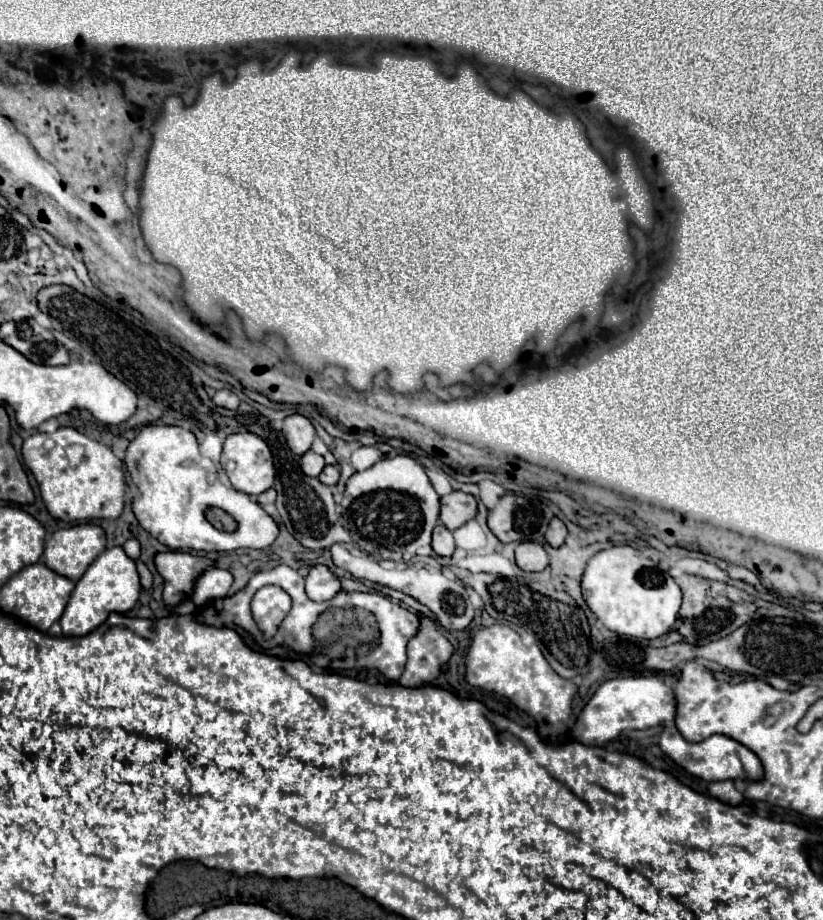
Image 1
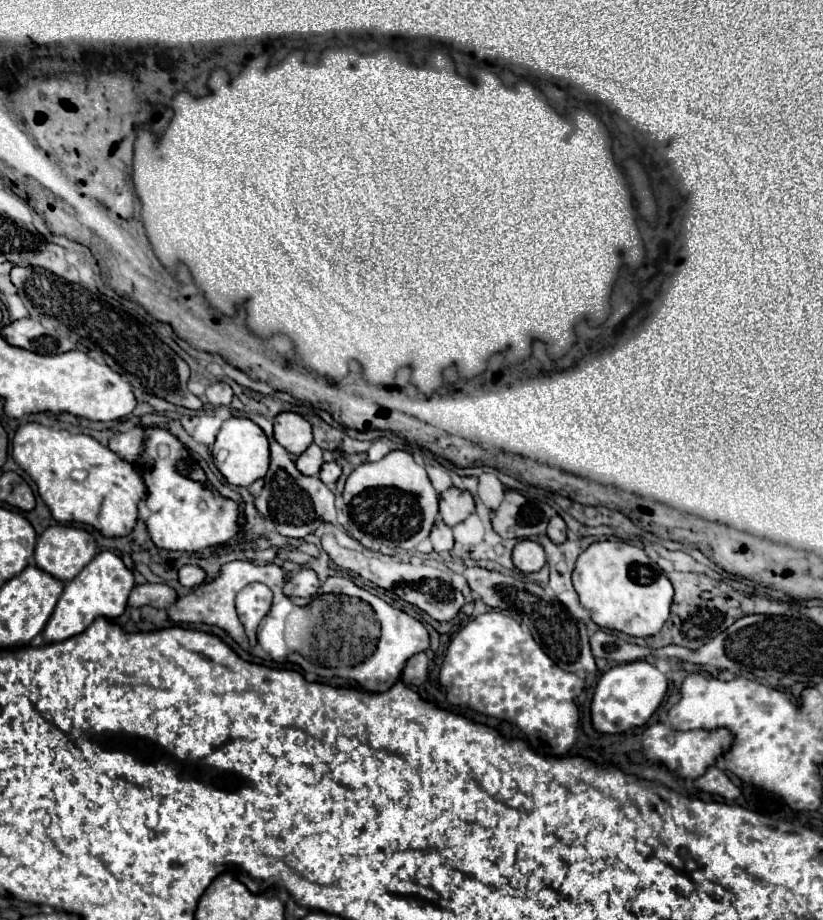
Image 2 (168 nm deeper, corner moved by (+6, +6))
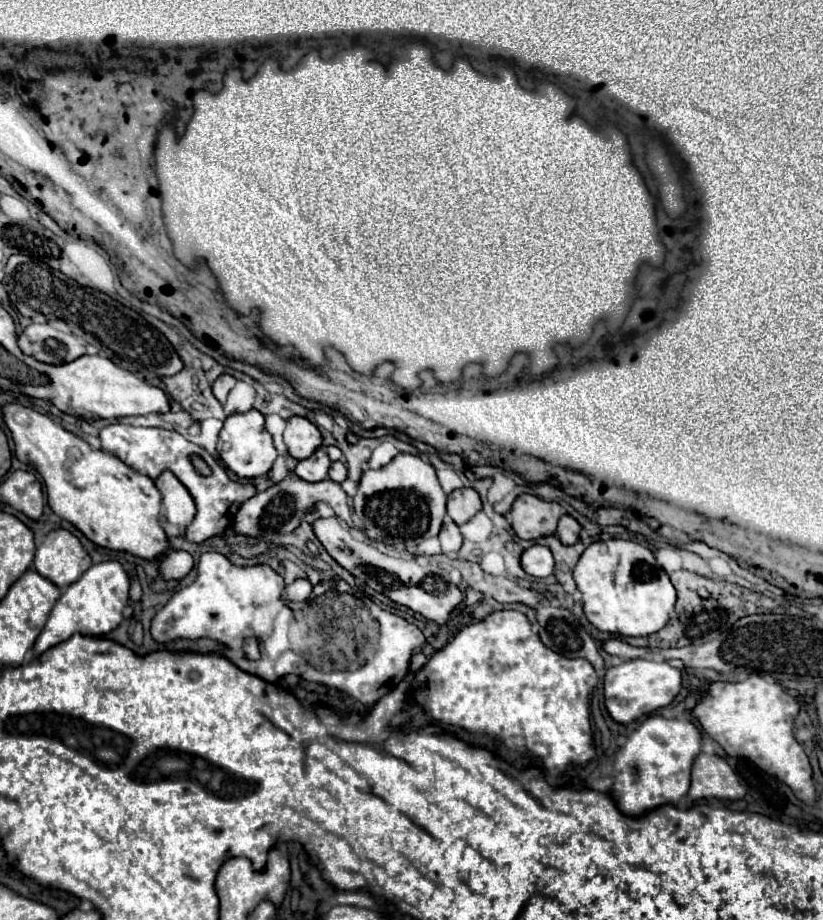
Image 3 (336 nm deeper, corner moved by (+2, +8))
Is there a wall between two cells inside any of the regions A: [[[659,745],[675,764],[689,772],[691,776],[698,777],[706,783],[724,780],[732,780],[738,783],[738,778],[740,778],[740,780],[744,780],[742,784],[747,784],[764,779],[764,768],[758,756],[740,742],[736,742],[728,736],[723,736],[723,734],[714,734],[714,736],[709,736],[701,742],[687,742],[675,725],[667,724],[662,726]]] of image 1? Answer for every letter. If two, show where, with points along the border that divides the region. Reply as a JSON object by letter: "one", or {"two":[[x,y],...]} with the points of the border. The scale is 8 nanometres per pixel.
{"A":"one"}

